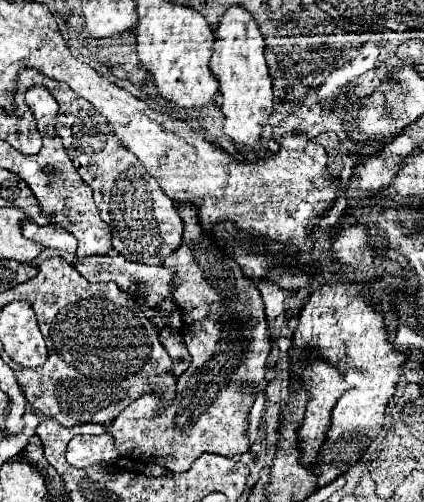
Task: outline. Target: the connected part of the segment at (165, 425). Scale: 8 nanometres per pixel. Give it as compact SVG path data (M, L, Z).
M179 207L179 215L185 223L185 243L179 247L179 251L169 255L169 259L165 259L163 265L175 271L171 283L171 297L175 299L181 311L181 333L193 361L191 367L177 377L173 405L167 407L159 393L147 393L133 401L129 407L125 407L109 427L117 443L117 449L121 451L121 457L141 463L155 463L177 473L187 471L193 465L193 461L203 453L217 453L233 459L235 455L249 451L249 441L245 437L247 413L255 397L263 393L267 387L265 371L267 357L271 353L271 339L267 335L269 327L259 289L251 279L245 281L245 277L241 275L241 267L237 267L237 263L229 261L223 255L217 255L217 245L211 245L209 237L201 231L201 227L197 227L197 213L193 211L193 207Z

